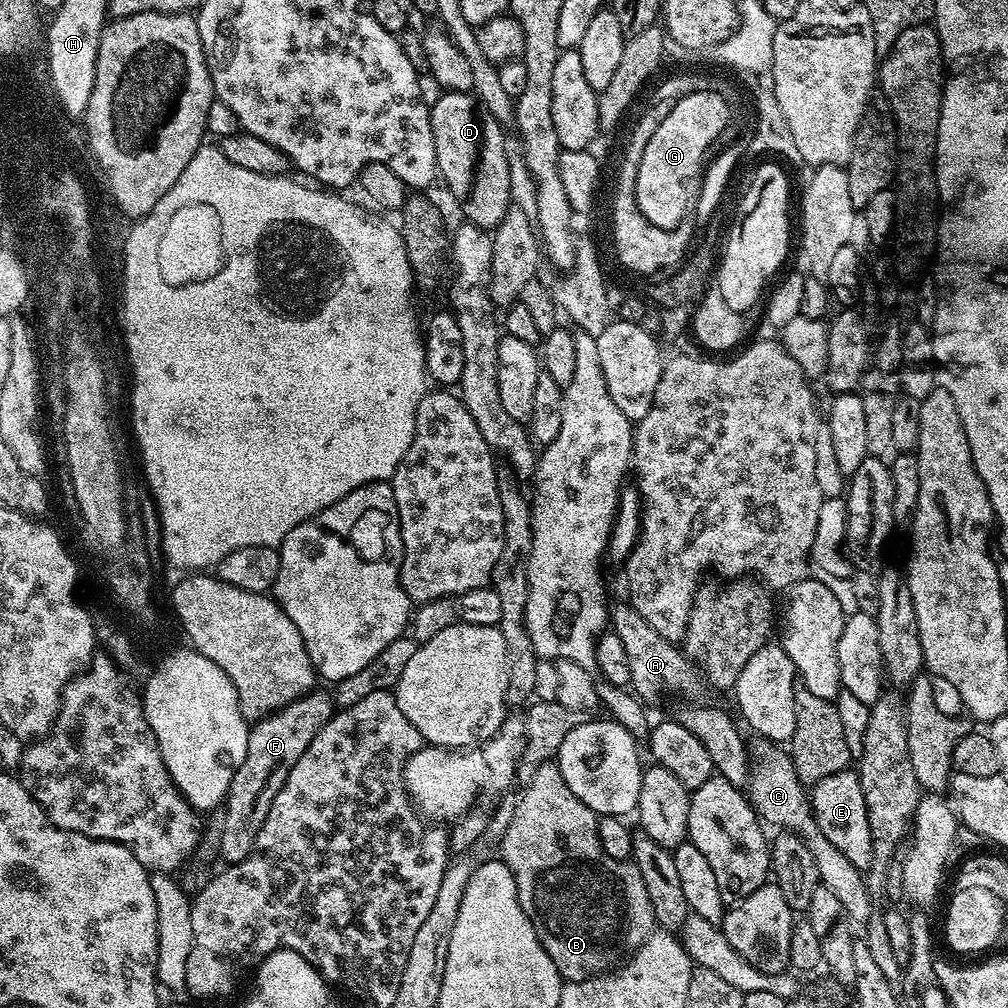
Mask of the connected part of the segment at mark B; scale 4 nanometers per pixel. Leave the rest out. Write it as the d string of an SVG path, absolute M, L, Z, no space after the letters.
M549 762L531 769L529 776L532 777L529 778L528 785L525 786L524 793L520 796L520 801L511 805L510 826L506 826L506 834L500 839L498 856L510 870L510 874L514 874L514 886L518 890L518 902L522 906L522 910L526 910L526 918L530 918L530 922L538 934L538 942L542 942L542 950L546 950L546 954L550 954L550 962L554 962L554 966L558 966L558 974L561 980L565 982L589 980L592 976L613 971L625 957L635 953L636 949L644 945L645 940L652 935L657 927L654 910L650 906L650 898L646 894L642 874L638 874L638 866L633 864L631 859L615 860L610 858L606 854L606 850L602 850L602 842L598 838L598 830L596 829L598 817L595 812L590 810L590 806L586 806L586 802L582 802L574 794L574 790L570 790L570 786L566 786L566 778L562 778L559 763Z

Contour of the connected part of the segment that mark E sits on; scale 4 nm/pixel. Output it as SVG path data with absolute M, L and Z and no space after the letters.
M845 770L838 774L829 774L822 778L822 782L811 785L810 803L812 816L818 822L818 830L822 830L828 841L856 868L869 869L872 860L872 838L859 771Z

